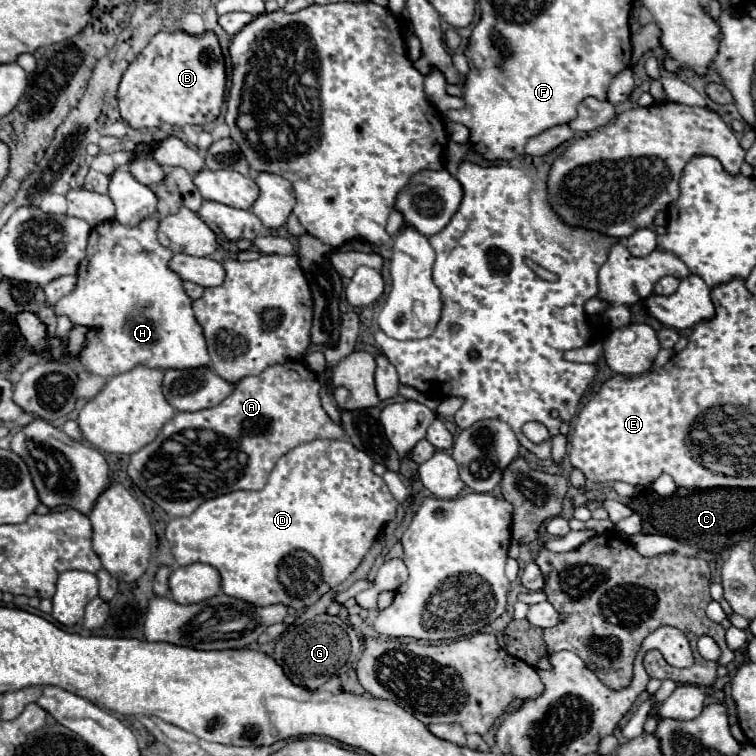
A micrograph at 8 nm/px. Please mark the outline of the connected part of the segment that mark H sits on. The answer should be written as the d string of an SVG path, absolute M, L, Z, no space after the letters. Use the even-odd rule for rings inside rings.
M149 217L137 227L123 227L117 221L93 227L85 261L87 273L77 273L77 287L55 305L55 313L67 315L73 325L91 327L87 347L79 357L89 373L113 377L137 365L161 371L209 365L203 329L193 315L181 277L169 269L173 251L157 241L157 225L159 221Z

